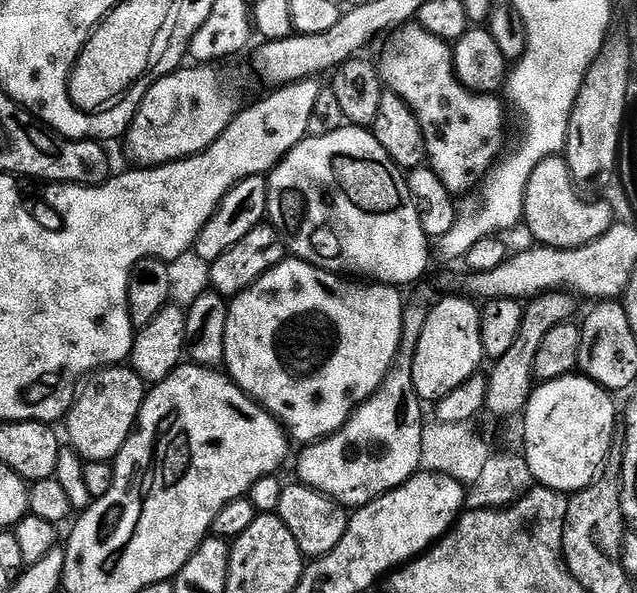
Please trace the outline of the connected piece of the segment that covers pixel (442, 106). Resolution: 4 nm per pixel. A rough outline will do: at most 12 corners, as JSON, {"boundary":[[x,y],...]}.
{"boundary":[[419,25],[390,38],[379,77],[413,108],[431,171],[466,195],[504,147],[504,103],[455,76]]}

